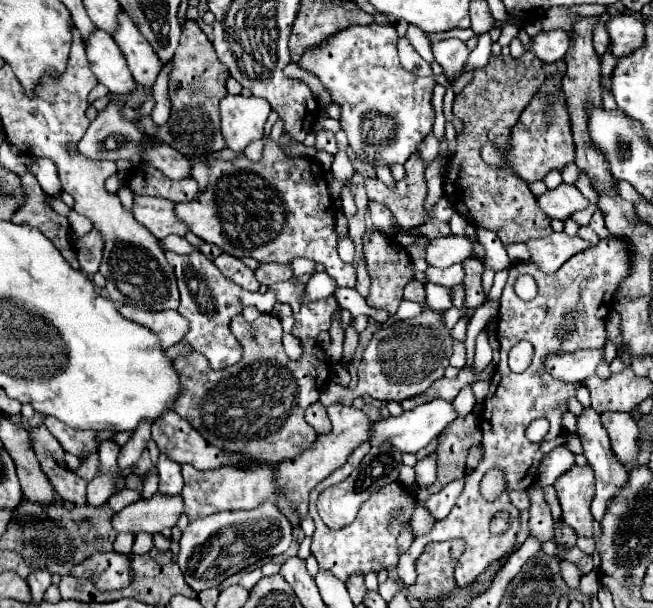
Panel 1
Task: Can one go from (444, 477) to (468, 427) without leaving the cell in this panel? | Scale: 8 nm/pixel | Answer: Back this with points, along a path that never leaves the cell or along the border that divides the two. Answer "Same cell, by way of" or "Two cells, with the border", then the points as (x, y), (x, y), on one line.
Same cell, by way of (449, 469)

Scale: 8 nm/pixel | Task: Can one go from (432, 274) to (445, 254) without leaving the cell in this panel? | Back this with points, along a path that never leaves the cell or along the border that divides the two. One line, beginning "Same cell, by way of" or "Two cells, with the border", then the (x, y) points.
Two cells, with the border (429, 266), (435, 268), (448, 268), (452, 265), (455, 265), (456, 263), (462, 264)

